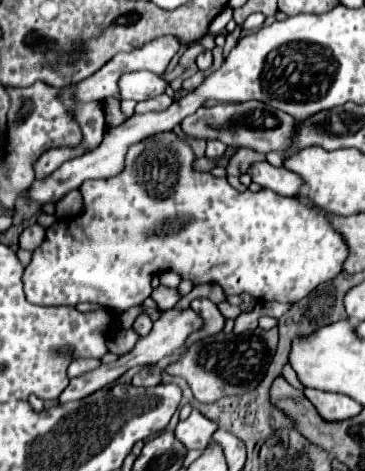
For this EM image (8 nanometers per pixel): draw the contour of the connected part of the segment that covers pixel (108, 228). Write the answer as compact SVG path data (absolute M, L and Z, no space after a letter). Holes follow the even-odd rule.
M161 133L161 135L153 135L137 145L133 145L127 151L127 163L125 163L125 171L121 175L115 175L111 179L99 179L99 181L89 181L83 183L79 187L79 191L83 193L83 203L85 203L85 211L75 217L71 223L55 223L47 229L45 241L41 243L41 247L37 247L33 251L33 259L25 269L23 275L23 285L25 285L25 295L27 301L33 305L77 305L77 303L97 303L103 307L111 307L111 309L121 309L127 311L133 305L141 305L149 293L151 293L151 275L173 269L177 273L183 275L183 279L191 279L193 283L219 283L223 287L223 291L227 295L241 295L241 293L249 293L259 301L299 301L305 295L309 295L317 285L335 279L341 271L343 271L343 263L349 257L349 245L345 241L345 237L331 225L333 213L313 205L313 203L301 203L299 199L293 197L283 197L271 189L261 189L257 193L251 193L249 189L245 193L239 193L237 189L233 189L227 179L217 179L211 173L197 173L191 169L193 163L193 151L189 147L189 143L185 139L181 139L177 133ZM141 167L155 167L155 183L143 183L141 179Z

